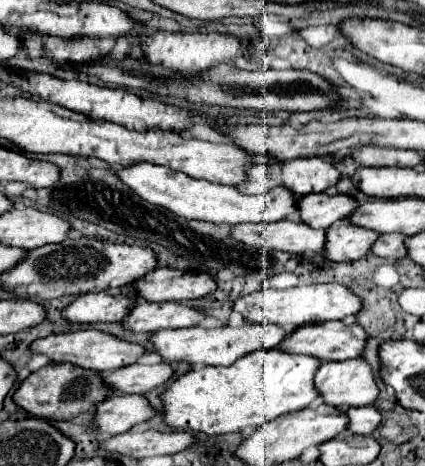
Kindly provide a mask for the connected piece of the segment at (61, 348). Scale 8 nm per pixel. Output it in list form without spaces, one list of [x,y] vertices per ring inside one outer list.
[[[83,329],[83,331],[71,331],[71,333],[61,333],[61,335],[49,335],[45,339],[33,341],[31,349],[35,353],[45,353],[51,357],[55,363],[73,363],[83,369],[95,369],[95,371],[111,371],[111,369],[121,369],[127,365],[137,363],[141,355],[145,355],[145,347],[137,343],[129,343],[123,339],[117,339],[111,333],[103,333],[97,329]]]

